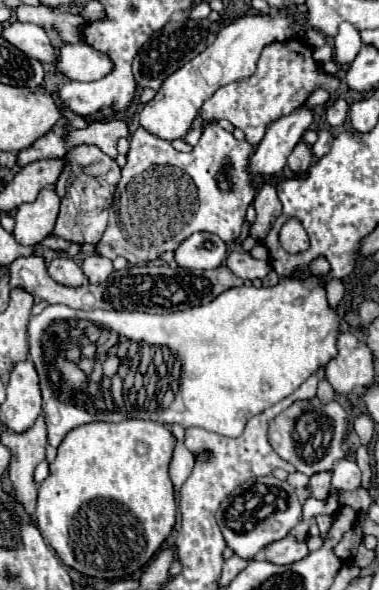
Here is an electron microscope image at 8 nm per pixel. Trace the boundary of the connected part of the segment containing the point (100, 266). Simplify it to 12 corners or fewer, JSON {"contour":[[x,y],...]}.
{"contour":[[93,254],[83,262],[83,274],[91,284],[111,276],[113,264],[105,256]]}

